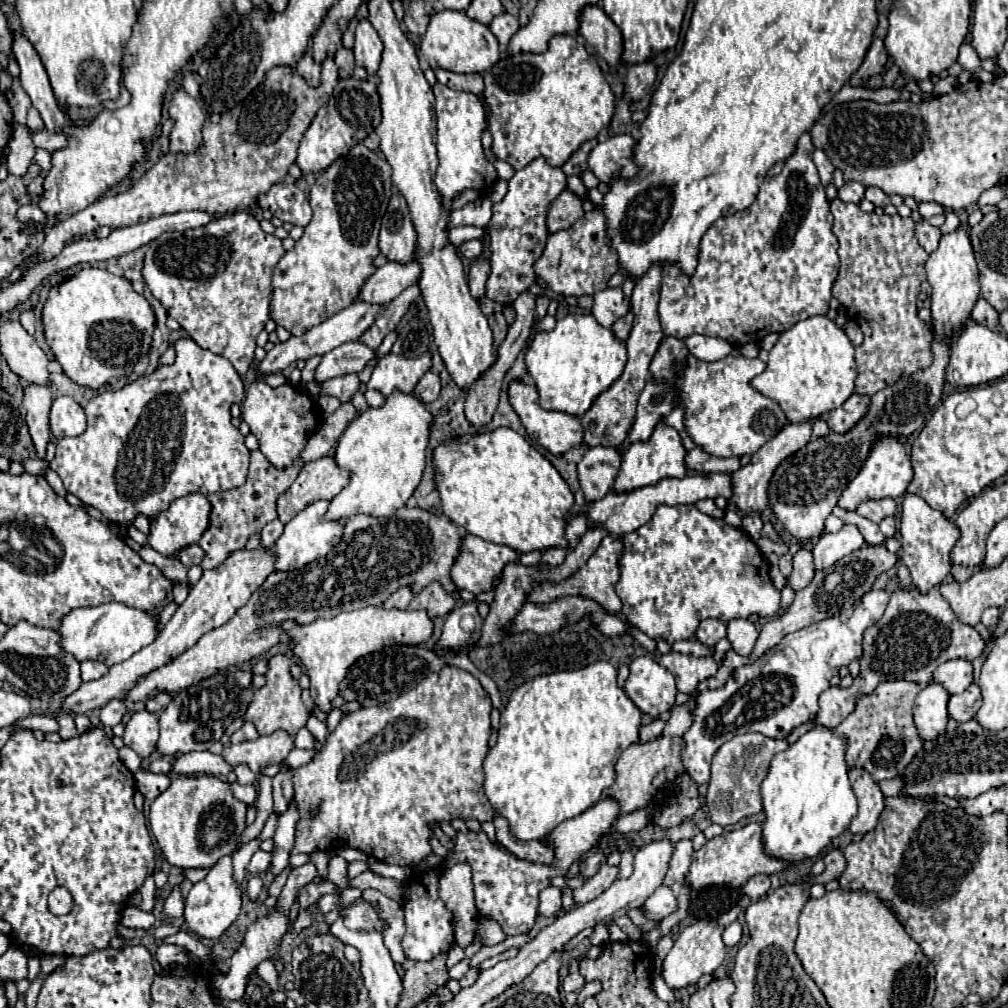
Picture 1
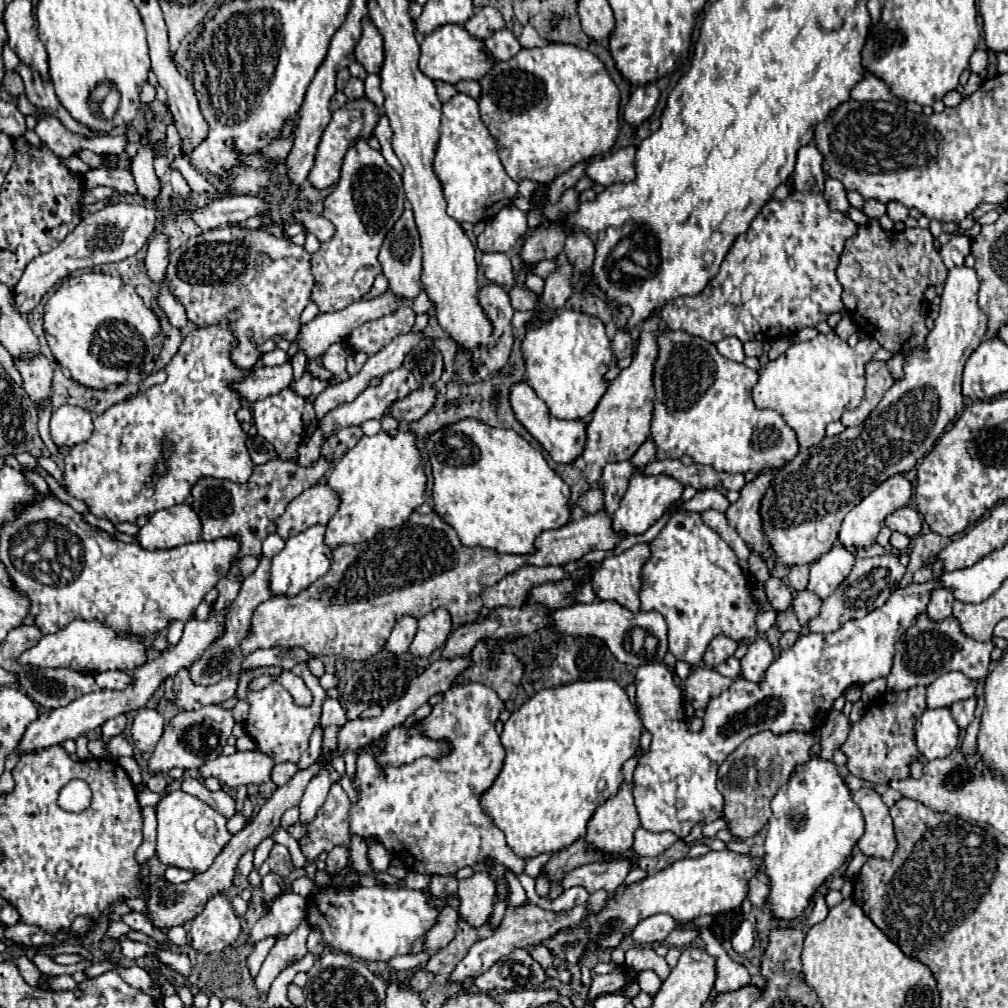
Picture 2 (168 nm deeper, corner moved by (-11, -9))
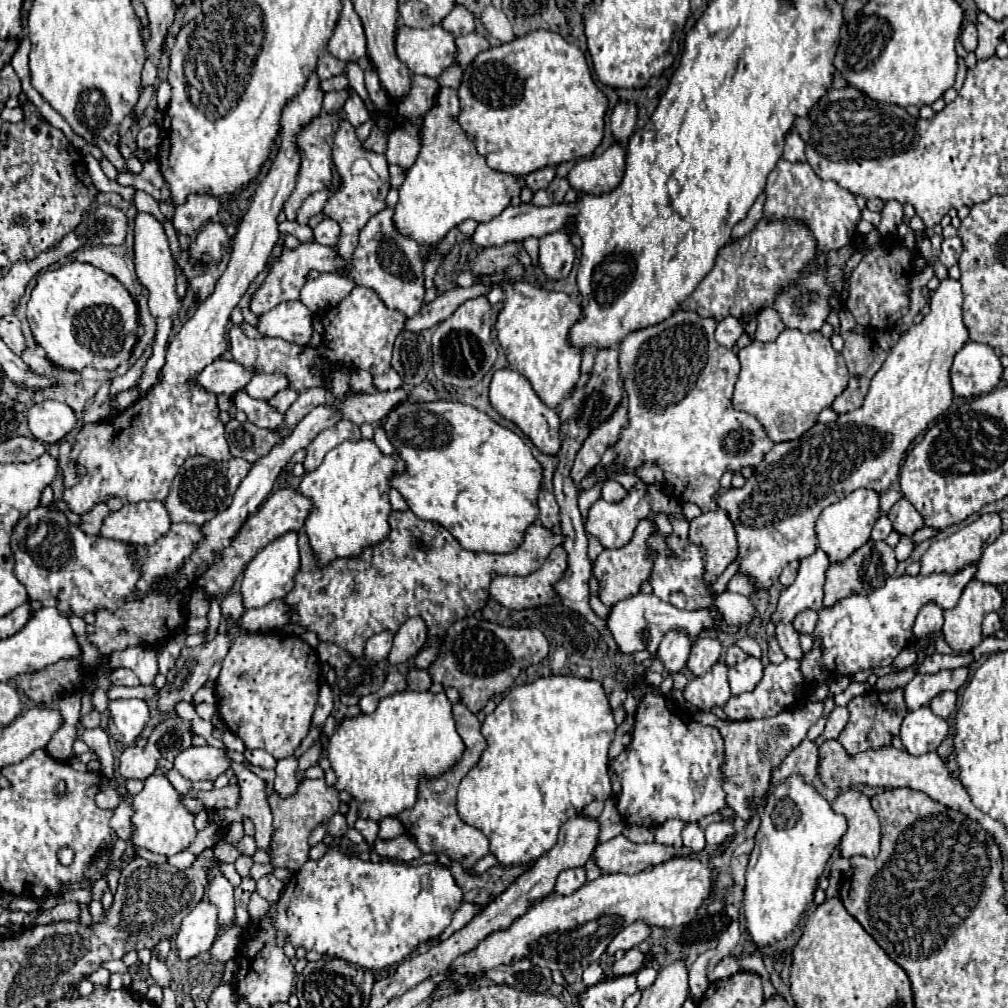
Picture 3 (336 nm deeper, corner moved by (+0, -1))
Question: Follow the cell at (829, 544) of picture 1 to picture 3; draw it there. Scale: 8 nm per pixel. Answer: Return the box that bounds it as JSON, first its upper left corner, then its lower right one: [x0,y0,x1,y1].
[770,551,830,623]

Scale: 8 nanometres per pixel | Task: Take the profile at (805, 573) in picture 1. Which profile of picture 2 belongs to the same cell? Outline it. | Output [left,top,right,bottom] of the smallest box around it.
[793,589,821,627]

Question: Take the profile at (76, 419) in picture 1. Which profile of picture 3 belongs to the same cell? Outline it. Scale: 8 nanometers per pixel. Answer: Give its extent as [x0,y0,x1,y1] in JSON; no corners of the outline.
[28,401,76,443]

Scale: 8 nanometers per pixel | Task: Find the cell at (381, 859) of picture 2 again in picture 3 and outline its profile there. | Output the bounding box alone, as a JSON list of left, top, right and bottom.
[380,817,406,839]

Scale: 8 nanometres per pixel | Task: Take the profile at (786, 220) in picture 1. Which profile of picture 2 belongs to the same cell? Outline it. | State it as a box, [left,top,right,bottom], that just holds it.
[661,143,857,343]

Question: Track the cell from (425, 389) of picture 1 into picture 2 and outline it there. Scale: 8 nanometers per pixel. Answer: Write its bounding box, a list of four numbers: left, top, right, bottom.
[389,387,437,421]

